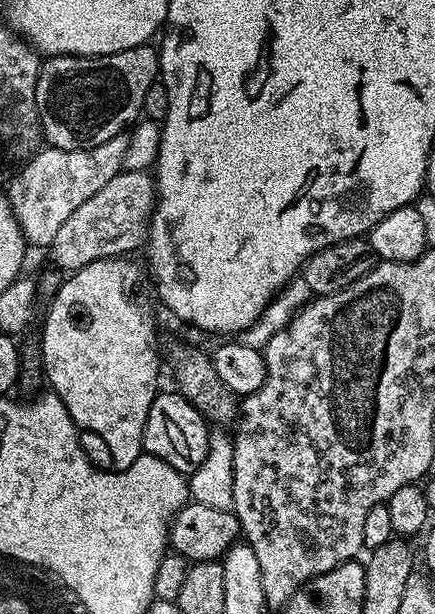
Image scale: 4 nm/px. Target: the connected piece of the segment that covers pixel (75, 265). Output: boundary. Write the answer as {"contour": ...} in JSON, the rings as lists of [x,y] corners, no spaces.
{"contour":[[[121,170],[110,184],[98,188],[98,192],[94,192],[94,196],[90,196],[90,200],[81,204],[70,220],[62,224],[46,250],[46,254],[52,257],[51,265],[61,272],[71,272],[81,270],[94,260],[131,255],[131,250],[145,245],[155,208],[155,177],[148,170]]]}

